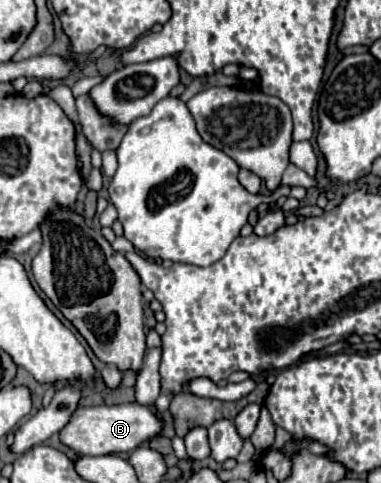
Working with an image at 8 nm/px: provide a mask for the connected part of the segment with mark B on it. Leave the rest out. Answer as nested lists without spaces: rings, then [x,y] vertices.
[[[139,402],[131,404],[115,404],[115,406],[91,406],[79,408],[71,422],[59,432],[61,442],[67,444],[71,450],[87,456],[101,456],[101,454],[121,454],[131,452],[155,434],[165,428],[165,420],[157,414],[153,406],[145,406]]]

